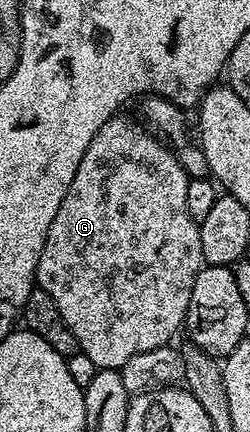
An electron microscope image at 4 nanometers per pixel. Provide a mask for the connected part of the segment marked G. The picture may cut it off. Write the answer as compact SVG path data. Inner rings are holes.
M118 114L111 117L103 126L103 130L99 130L95 138L91 138L91 146L87 146L87 154L83 154L83 162L79 162L79 170L75 170L75 178L71 178L71 186L51 222L51 230L47 230L47 242L39 258L35 281L36 287L48 294L55 306L59 306L59 314L63 322L67 322L79 351L87 354L87 358L91 358L91 362L95 362L99 370L120 370L127 358L135 358L135 354L147 354L147 350L166 347L172 341L169 339L177 331L182 331L191 302L191 286L195 286L195 278L205 264L198 221L193 220L191 214L187 214L187 186L191 178L186 174L185 167L174 153L172 156L153 137L156 135L152 131L146 130L140 123L137 125L133 120L124 120L123 116Z

